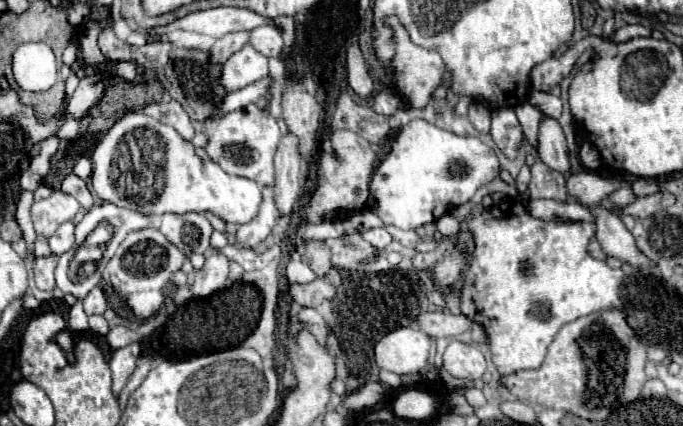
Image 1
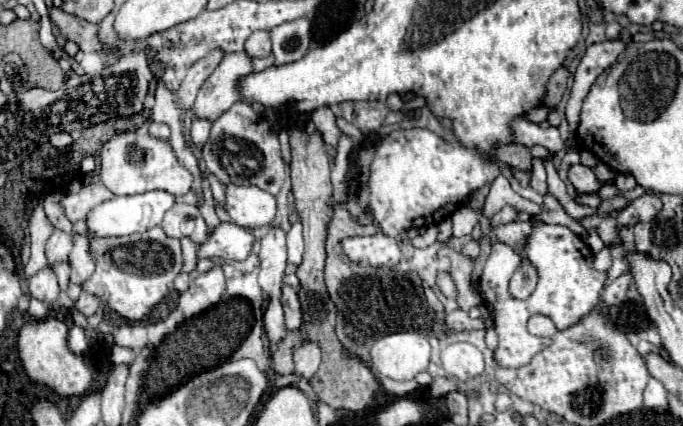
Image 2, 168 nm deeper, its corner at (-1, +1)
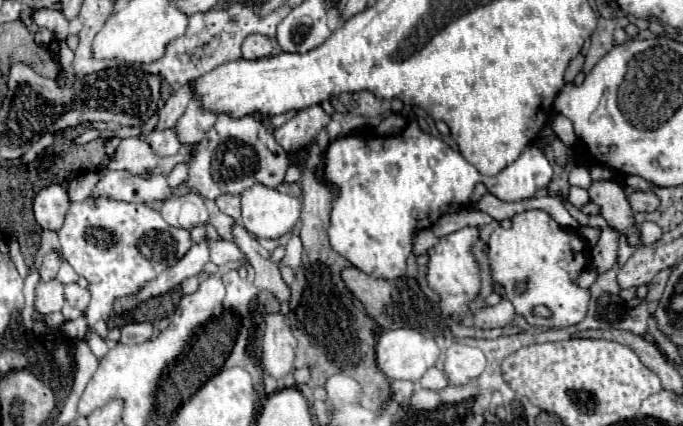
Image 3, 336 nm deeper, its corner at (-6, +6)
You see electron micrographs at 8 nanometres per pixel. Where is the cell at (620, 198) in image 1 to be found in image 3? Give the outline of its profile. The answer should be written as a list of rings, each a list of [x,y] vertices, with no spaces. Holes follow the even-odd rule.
[[[571,188],[567,200],[569,200],[573,206],[581,208],[581,206],[585,206],[585,204],[589,202],[589,194],[587,194],[587,190],[583,190],[583,188]]]

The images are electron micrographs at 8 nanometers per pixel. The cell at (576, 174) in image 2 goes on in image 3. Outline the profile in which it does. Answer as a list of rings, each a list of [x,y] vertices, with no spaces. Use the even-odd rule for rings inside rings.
[[[593,182],[589,188],[589,196],[591,202],[601,208],[601,216],[607,220],[607,224],[615,232],[623,234],[631,246],[637,246],[641,234],[623,188],[617,182]]]

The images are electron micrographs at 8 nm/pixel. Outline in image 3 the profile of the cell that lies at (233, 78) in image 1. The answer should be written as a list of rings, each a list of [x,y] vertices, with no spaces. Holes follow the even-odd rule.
[[[191,100],[189,106],[185,108],[185,112],[181,114],[181,118],[177,120],[177,124],[173,126],[179,142],[201,142],[203,136],[209,132],[209,128],[213,128],[217,116],[213,112],[205,112],[201,108],[201,104],[197,100]]]

